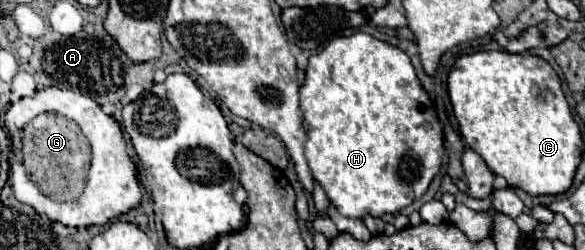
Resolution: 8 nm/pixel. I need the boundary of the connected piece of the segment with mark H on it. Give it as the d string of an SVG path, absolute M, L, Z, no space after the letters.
M356 32L352 36L334 38L322 52L310 56L308 68L306 68L306 80L300 86L300 108L302 108L302 114L304 114L304 126L306 126L306 134L308 134L308 140L304 144L304 152L306 152L308 166L312 170L312 178L322 186L330 204L336 206L336 210L342 216L348 216L348 218L354 218L354 220L364 220L364 216L380 218L384 214L396 214L398 210L402 210L404 206L408 206L416 198L420 198L426 192L426 188L430 186L432 178L440 170L442 154L444 154L442 124L436 118L436 112L434 112L434 108L428 100L428 94L420 86L420 80L418 80L418 76L416 76L416 72L410 64L410 58L400 48L396 48L392 44L386 44L386 42L380 42L380 40L372 38L370 34Z

